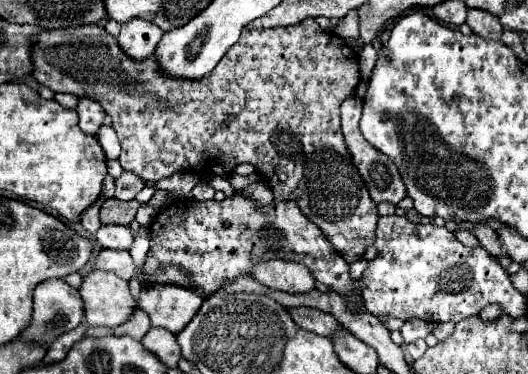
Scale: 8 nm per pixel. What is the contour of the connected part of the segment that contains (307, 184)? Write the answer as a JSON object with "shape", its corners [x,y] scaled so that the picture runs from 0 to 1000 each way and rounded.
{"shape":[[[580,48],[576,59],[564,59],[561,70],[545,70],[545,75],[511,75],[511,80],[458,80],[455,107],[424,144],[424,155],[413,166],[409,187],[394,203],[386,203],[379,219],[352,219],[352,214],[322,214],[311,209],[311,198],[303,198],[295,187],[295,166],[292,150],[284,150],[273,166],[250,166],[250,155],[242,155],[235,139],[227,139],[220,102],[212,102],[193,70],[144,70],[144,75],[114,75],[114,80],[80,80],[76,91],[68,91],[61,102],[61,171],[64,171],[64,209],[72,225],[91,230],[98,246],[133,246],[148,262],[174,262],[186,267],[197,283],[197,299],[212,316],[212,342],[220,348],[227,385],[231,385],[231,412],[227,412],[227,439],[235,455],[250,455],[258,465],[265,465],[265,476],[273,487],[295,487],[307,476],[318,476],[333,460],[367,460],[367,465],[383,465],[386,481],[398,481],[405,471],[436,471],[439,455],[458,439],[470,433],[485,449],[492,487],[508,492],[515,519],[519,519],[519,540],[561,540],[561,551],[572,561],[572,572],[595,594],[614,631],[625,631],[629,647],[629,626],[663,626],[663,631],[678,631],[670,642],[667,668],[648,674],[648,684],[655,690],[659,706],[682,695],[686,674],[708,652],[708,620],[712,620],[712,594],[716,594],[716,561],[712,545],[705,540],[697,503],[689,497],[689,481],[678,471],[678,455],[667,433],[667,417],[652,385],[648,369],[648,348],[644,348],[644,278],[670,257],[670,241],[682,219],[682,176],[678,176],[678,150],[674,139],[655,123],[648,112],[648,102],[640,102],[629,86],[617,86],[602,70],[598,48]]]}

